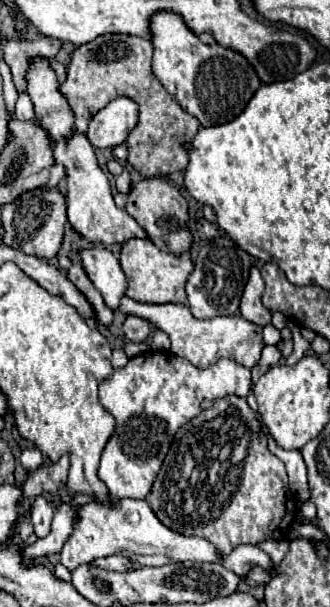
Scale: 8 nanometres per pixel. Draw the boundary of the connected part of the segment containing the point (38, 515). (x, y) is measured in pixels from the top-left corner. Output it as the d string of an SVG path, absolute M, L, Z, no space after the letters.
M37 498L33 508L31 508L31 522L35 526L35 534L37 538L45 538L45 534L49 534L49 526L51 526L51 510L45 508L43 498Z

